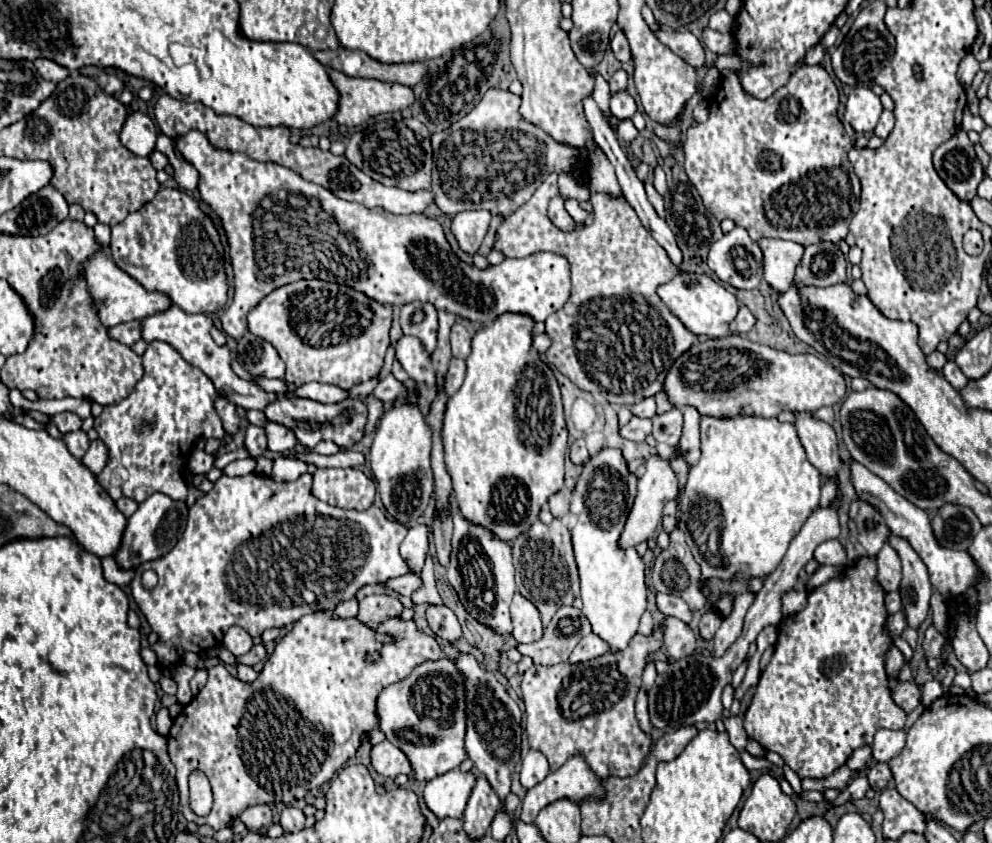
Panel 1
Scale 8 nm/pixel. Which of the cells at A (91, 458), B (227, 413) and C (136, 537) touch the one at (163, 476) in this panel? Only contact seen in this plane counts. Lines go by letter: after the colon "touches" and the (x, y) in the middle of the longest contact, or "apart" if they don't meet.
A: touches (107, 455)
B: touches (219, 415)
C: touches (162, 493)

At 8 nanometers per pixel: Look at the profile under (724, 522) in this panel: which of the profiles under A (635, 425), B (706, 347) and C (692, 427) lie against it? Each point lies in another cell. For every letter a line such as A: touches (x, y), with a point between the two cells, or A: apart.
A: apart
B: touches (739, 414)
C: touches (700, 442)

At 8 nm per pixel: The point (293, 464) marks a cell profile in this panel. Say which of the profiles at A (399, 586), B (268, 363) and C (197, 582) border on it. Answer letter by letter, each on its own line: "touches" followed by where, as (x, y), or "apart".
A: apart
B: apart
C: touches (288, 481)

